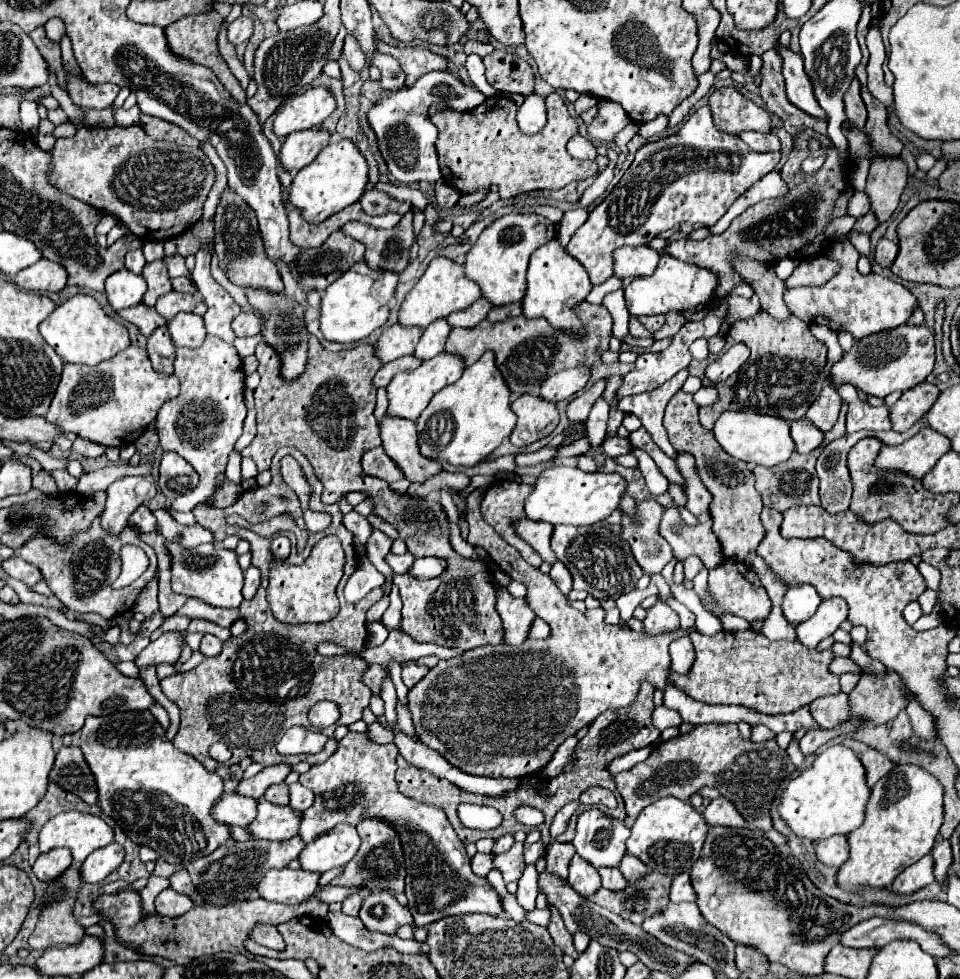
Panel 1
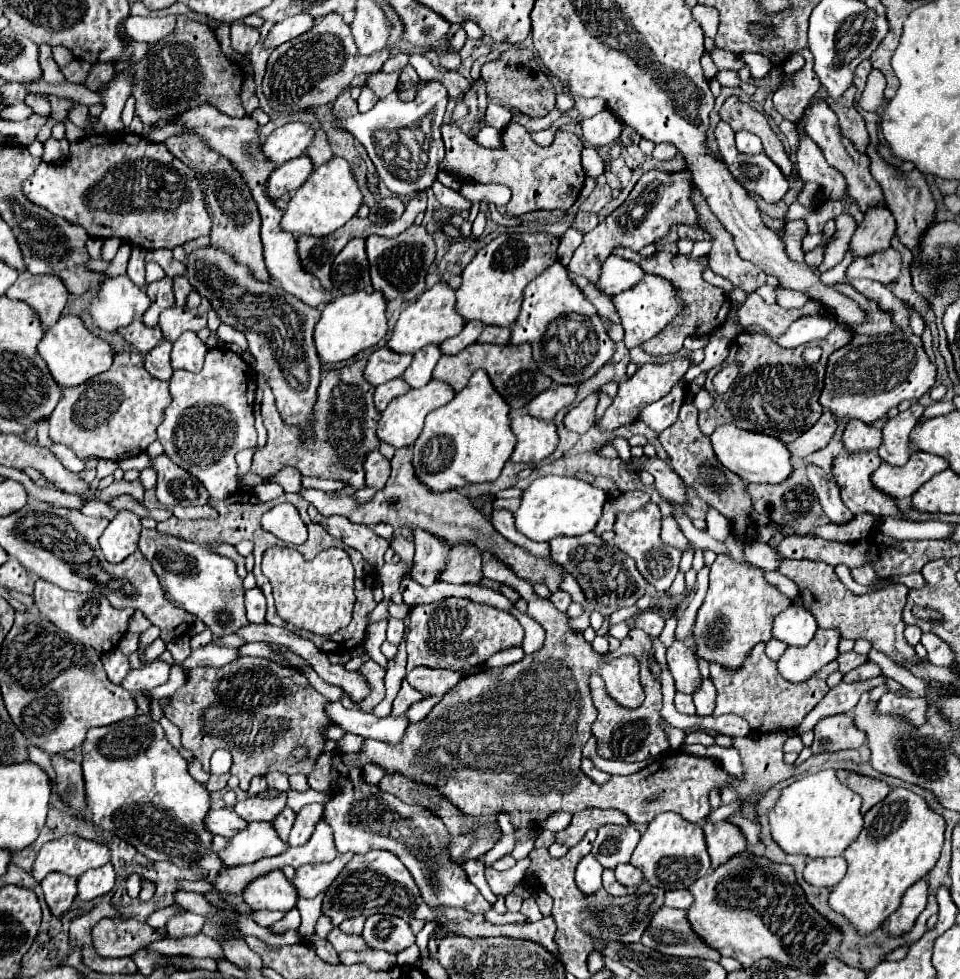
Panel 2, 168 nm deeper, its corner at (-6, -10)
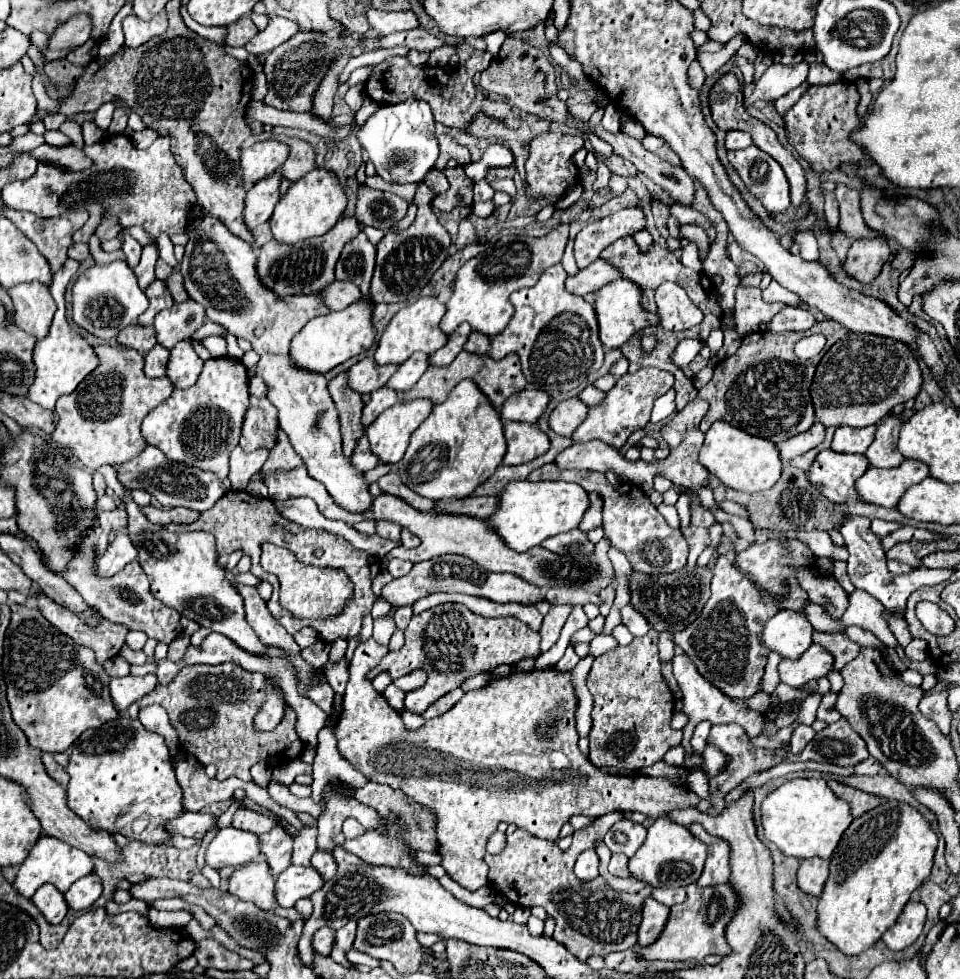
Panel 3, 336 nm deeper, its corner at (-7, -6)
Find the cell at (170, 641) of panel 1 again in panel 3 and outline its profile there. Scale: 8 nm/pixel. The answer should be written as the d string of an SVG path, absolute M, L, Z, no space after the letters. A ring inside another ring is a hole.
M123 676L123 678L111 678L111 698L121 714L127 712L127 708L141 700L145 694L149 694L157 686L157 676Z

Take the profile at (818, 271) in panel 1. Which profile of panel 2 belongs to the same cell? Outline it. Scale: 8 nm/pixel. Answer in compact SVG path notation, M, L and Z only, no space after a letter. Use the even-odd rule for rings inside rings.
M888 248L884 252L866 256L866 258L856 258L848 270L848 278L870 278L882 284L890 284L892 280L898 278L902 268L902 256L898 250Z

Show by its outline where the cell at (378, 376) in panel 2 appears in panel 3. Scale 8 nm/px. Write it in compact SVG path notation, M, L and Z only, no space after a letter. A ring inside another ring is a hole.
M367 356L367 358L359 360L355 366L349 368L349 386L353 386L355 390L359 390L361 394L369 394L369 392L381 388L383 384L387 384L387 380L397 370L399 370L397 364L379 366L375 362L375 358Z

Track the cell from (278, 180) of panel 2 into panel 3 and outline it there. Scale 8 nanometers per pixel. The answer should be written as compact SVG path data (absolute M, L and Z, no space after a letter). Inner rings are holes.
M281 172L271 174L269 178L263 178L261 182L255 182L247 190L245 198L245 222L251 230L255 230L259 224L271 218L275 204L279 202L279 186L283 182Z

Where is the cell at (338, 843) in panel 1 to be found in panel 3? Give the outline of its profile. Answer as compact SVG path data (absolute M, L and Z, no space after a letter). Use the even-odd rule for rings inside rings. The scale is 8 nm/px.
M289 866L275 884L275 896L279 906L291 908L297 900L309 898L313 892L317 892L323 886L323 876L313 868L301 868L301 866Z

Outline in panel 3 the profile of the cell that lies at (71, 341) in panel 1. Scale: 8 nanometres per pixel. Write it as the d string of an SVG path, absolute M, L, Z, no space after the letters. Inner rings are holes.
M67 259L65 264L61 267L61 270L57 274L53 275L52 284L50 286L51 295L57 305L57 312L55 312L55 318L53 318L53 324L51 324L51 330L49 334L39 340L35 344L35 350L33 350L33 360L35 360L35 368L37 368L37 374L35 374L35 382L33 386L29 388L29 398L47 408L47 410L53 410L55 408L55 402L59 396L63 394L71 394L75 390L75 386L95 370L95 366L99 366L99 358L93 350L93 346L81 336L77 334L69 322L67 322L66 306L65 306L65 292L71 277L78 274L80 264L73 259Z

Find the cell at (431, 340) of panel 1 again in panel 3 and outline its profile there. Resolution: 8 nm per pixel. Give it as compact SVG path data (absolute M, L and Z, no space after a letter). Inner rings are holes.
M417 352L417 354L413 354L409 360L405 360L399 366L397 374L391 376L387 386L397 390L397 392L407 392L407 390L411 390L417 384L417 380L423 376L423 372L427 368L429 368L429 354Z

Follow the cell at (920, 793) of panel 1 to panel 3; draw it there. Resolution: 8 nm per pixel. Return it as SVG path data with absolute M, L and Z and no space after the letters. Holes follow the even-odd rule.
M883 800L877 808L855 818L831 856L831 876L825 884L823 894L819 896L817 914L821 934L829 942L833 942L843 954L859 954L873 946L883 936L883 932L897 920L913 890L921 886L921 882L929 876L937 842L939 838L933 832L931 824L923 818L923 814L917 808L899 800Z

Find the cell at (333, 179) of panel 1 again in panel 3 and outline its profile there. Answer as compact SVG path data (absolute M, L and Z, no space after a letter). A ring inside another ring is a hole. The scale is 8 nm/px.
M315 168L303 178L299 178L279 200L271 216L271 232L277 242L285 242L285 244L323 236L343 218L345 208L347 208L347 196L339 182L339 176L327 168Z

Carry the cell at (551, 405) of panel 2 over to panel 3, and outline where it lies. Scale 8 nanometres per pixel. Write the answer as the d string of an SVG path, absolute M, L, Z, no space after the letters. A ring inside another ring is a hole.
M525 388L515 398L509 398L501 408L503 420L517 420L517 422L537 422L541 414L547 410L551 396L545 390Z

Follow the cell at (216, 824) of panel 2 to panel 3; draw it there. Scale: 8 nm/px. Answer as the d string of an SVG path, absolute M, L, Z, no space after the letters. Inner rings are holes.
M185 812L181 814L181 818L169 822L169 830L201 840L207 832L217 830L217 820L219 816L209 812Z

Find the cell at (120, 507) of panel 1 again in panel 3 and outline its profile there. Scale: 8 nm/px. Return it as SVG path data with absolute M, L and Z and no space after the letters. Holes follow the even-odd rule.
M119 532L119 534L115 534L113 542L109 542L107 550L99 558L99 572L103 576L113 576L125 564L129 564L135 558L137 558L137 550L135 550L129 534L127 532Z

